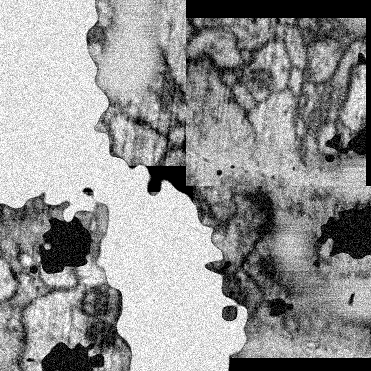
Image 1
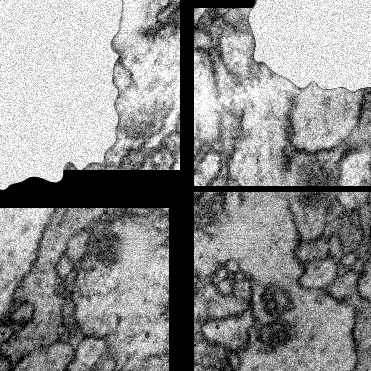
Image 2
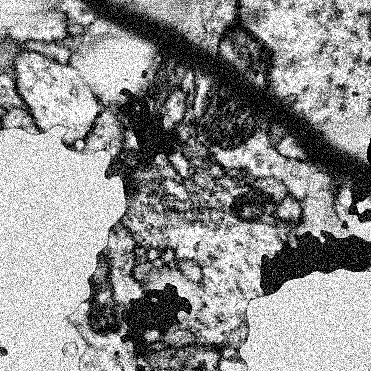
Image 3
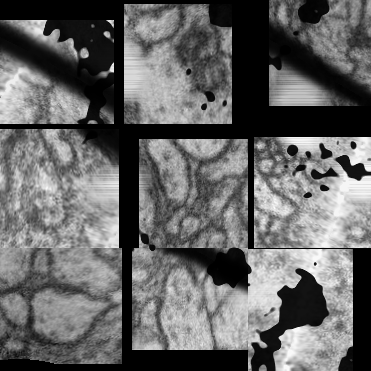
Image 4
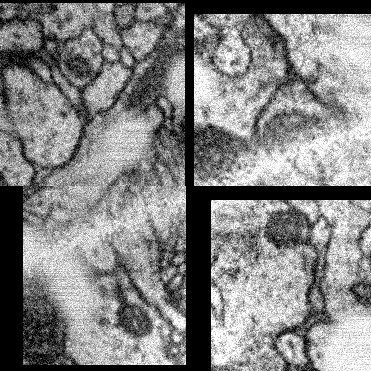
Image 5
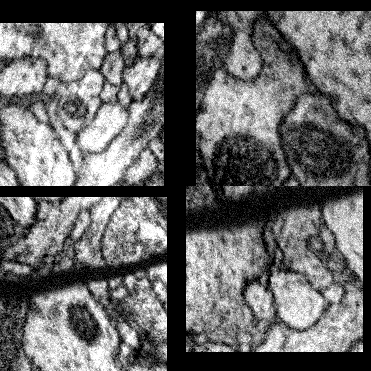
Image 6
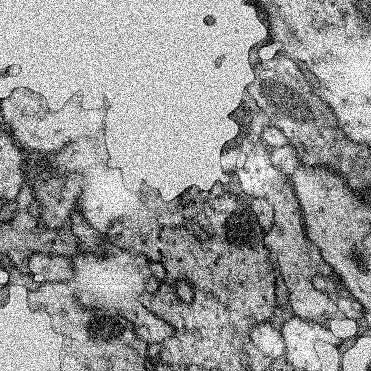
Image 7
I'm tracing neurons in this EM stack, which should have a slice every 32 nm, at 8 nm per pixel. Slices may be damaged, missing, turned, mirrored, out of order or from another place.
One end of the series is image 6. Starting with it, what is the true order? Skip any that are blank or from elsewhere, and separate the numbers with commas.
6, 5, 3, 4, 7, 1, 2

